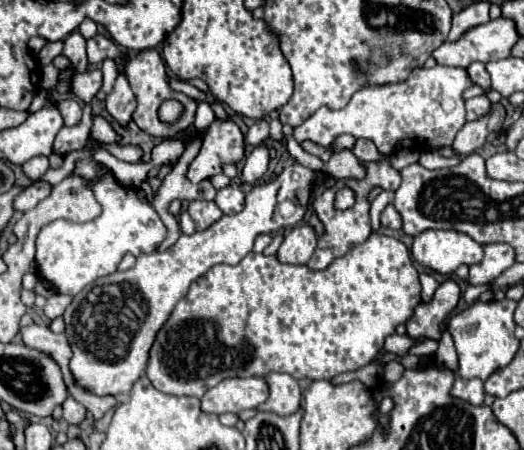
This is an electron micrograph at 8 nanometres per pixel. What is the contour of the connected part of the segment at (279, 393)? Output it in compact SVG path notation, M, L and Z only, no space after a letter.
M268 373L264 375L270 395L268 399L258 407L260 411L272 411L278 415L290 415L300 407L300 387L298 381L288 373Z

